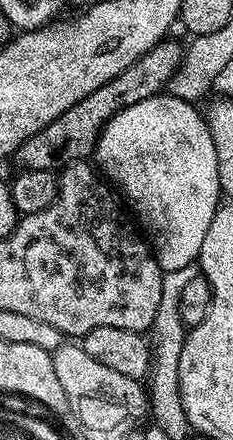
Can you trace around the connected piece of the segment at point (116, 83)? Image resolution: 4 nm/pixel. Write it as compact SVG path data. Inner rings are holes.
M163 40L159 46L152 48L132 68L120 72L118 78L113 78L108 84L96 88L84 100L80 100L68 112L64 112L52 124L48 124L36 136L32 136L18 149L16 158L27 170L53 170L61 172L73 162L89 159L97 151L98 138L102 130L116 117L120 111L138 102L148 102L157 99L171 85L174 76L182 66L184 46L178 42Z

